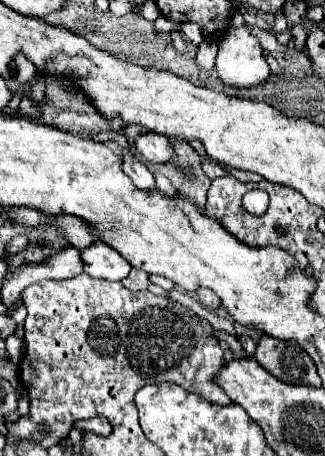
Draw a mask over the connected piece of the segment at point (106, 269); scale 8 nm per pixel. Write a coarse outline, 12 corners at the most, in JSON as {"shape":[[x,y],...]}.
{"shape":[[103,242],[83,248],[93,278],[123,280],[131,264]]}

